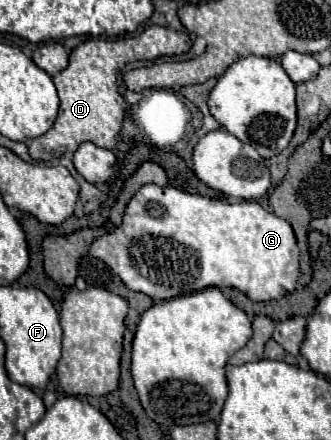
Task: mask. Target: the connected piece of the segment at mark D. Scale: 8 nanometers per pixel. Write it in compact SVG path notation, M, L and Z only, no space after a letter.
M150 26L148 30L144 30L138 36L132 38L122 38L122 40L106 40L106 38L90 38L86 42L82 42L78 48L72 50L70 54L70 64L66 70L62 70L60 74L54 76L54 84L58 88L58 96L60 96L60 112L58 118L54 122L54 126L32 140L30 144L30 156L38 162L46 162L46 160L54 160L62 154L62 148L68 152L76 152L76 148L82 142L94 142L100 148L108 148L112 150L116 146L116 138L122 130L122 122L124 122L124 114L128 108L128 102L120 96L118 86L114 86L112 82L116 82L116 76L122 68L122 64L136 62L136 60L156 60L162 56L176 56L176 54L184 54L192 48L192 40L186 32L176 32L176 30L166 30L162 26Z

